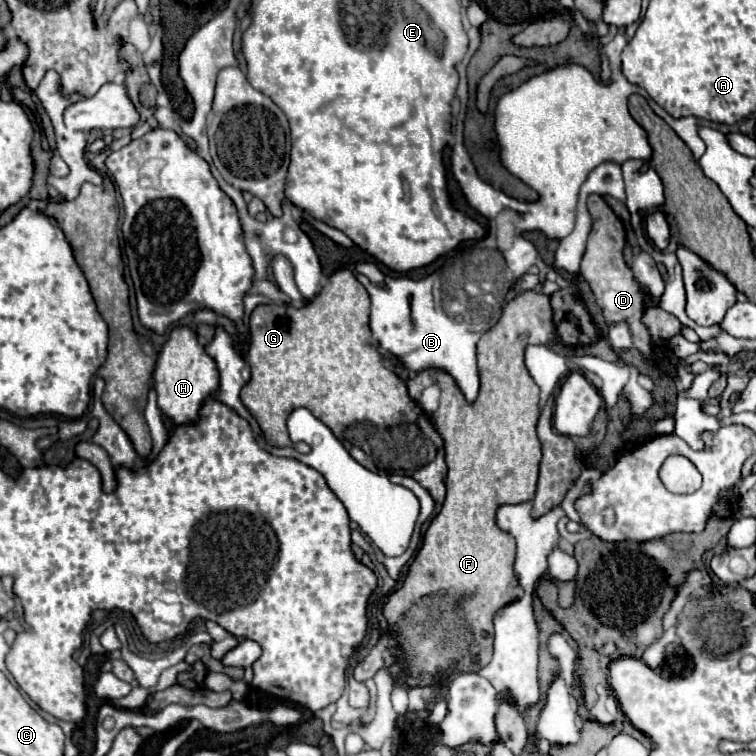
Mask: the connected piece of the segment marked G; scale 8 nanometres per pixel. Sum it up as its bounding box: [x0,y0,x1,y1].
[240,269,446,511]

